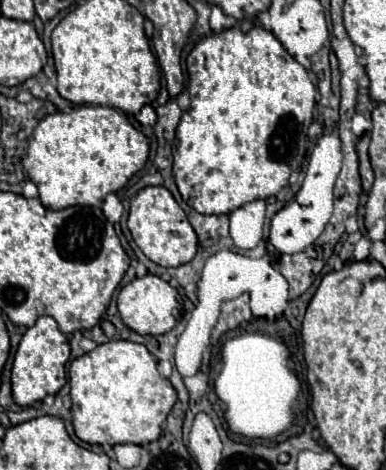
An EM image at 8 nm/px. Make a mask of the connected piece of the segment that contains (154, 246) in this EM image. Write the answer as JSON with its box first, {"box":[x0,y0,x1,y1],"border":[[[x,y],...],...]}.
{"box":[128,187,198,267],"border":[[[144,187],[130,203],[128,229],[140,251],[154,263],[162,267],[180,267],[196,255],[198,237],[188,223],[186,213],[174,201],[166,187]]]}

